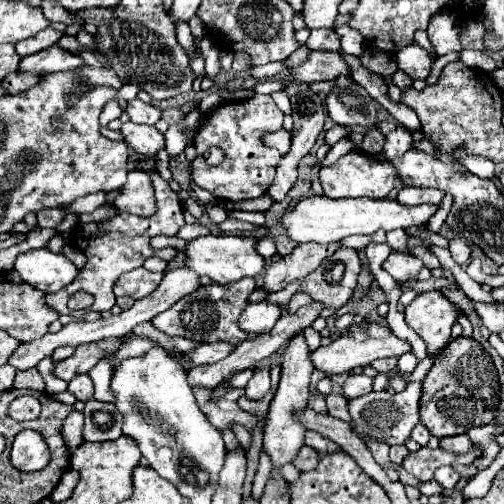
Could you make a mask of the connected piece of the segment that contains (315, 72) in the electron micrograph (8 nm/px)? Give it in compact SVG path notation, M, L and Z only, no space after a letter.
M314 50L302 66L290 68L290 72L290 82L320 82L350 76L350 66L338 52Z

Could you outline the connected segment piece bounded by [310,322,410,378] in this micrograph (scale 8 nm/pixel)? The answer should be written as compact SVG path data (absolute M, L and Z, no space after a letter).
M372 322L368 328L364 324L356 324L356 326L350 328L348 334L340 336L338 340L330 342L328 346L320 346L318 350L312 350L310 352L310 360L312 360L312 364L314 364L316 370L324 372L330 378L330 376L336 376L336 374L350 372L356 366L368 366L376 358L388 358L388 356L398 358L400 354L404 354L408 350L410 350L410 344L408 342L396 338L390 332L390 328Z

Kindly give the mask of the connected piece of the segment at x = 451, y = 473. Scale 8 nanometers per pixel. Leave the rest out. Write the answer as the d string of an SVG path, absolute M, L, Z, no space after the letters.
M442 466L440 470L436 470L436 476L434 476L436 482L440 482L446 490L452 490L456 486L456 482L460 480L460 474L452 468L452 466Z

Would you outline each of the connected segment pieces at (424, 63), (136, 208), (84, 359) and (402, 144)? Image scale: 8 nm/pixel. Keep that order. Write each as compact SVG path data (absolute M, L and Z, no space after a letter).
M412 42L412 44L398 50L396 62L398 62L400 70L406 72L410 78L426 80L434 62L436 62L436 56L424 48L420 48L416 42Z
M130 170L128 182L118 190L118 196L112 202L118 210L138 214L138 216L150 216L156 210L154 200L154 188L150 180L148 170Z
M120 338L78 346L74 356L70 356L54 366L54 374L66 382L70 382L76 374L86 374L102 358L102 354L114 352L114 348L118 348L118 340Z
M380 124L380 130L386 136L384 152L386 152L388 160L392 160L394 156L400 156L400 152L406 152L406 148L410 148L410 144L414 144L412 134L406 128L402 128L400 124Z

